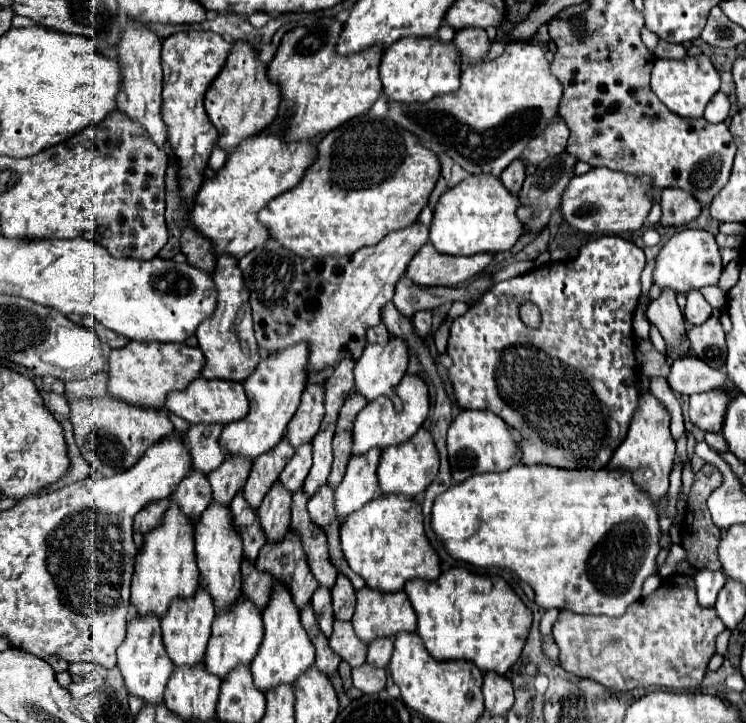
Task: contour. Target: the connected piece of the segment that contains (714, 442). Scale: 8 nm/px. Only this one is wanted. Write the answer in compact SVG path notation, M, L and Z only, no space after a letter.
M707 434L705 436L705 442L713 448L713 450L717 450L717 452L727 452L729 448L727 448L727 442L725 442L725 438L721 436L721 434Z

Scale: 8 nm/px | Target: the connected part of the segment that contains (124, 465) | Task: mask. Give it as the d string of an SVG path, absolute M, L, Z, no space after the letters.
M113 396L87 400L67 398L67 404L71 408L69 420L73 424L79 450L83 452L87 462L103 476L113 476L131 468L131 464L135 464L151 444L173 432L173 424L165 410L143 408L139 404L129 404Z

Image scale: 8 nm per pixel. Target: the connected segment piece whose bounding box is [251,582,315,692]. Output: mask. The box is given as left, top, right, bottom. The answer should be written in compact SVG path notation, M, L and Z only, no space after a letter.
M279 582L273 584L271 598L263 610L263 622L265 622L265 636L257 650L255 660L251 662L251 672L255 678L255 686L267 692L279 684L293 684L303 670L313 666L315 648L301 626L299 610L291 598L291 592L287 592L285 584L279 584Z

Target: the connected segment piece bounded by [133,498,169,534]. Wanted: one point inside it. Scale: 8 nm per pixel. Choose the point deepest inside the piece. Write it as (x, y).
(150, 516)

